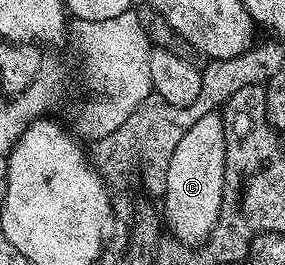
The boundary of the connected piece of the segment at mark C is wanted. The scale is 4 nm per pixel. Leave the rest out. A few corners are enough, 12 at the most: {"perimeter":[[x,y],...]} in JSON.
{"perimeter":[[224,119],[172,147],[162,222],[199,247],[222,208]]}

